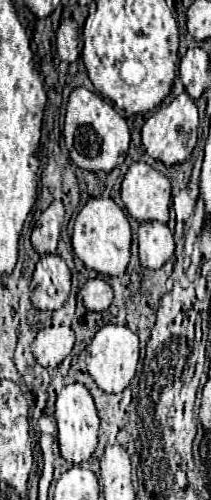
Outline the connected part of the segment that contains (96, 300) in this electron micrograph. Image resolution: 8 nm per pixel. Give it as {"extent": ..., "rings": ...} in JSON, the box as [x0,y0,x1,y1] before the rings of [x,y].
{"extent":[80,278,112,312],"rings":[[[100,278],[86,280],[86,284],[80,288],[80,296],[84,300],[84,306],[94,312],[102,312],[112,302],[112,286]]]}

